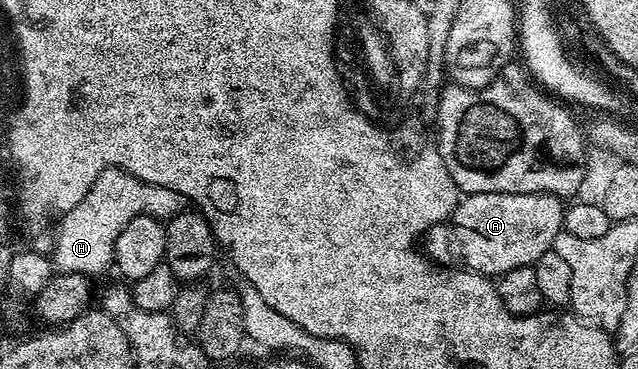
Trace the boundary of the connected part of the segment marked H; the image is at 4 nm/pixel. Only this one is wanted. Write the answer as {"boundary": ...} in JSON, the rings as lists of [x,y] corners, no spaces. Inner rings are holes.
{"boundary":[[[110,168],[102,171],[98,175],[98,179],[94,179],[94,183],[86,191],[82,203],[78,203],[78,207],[74,207],[69,213],[66,213],[55,230],[55,268],[61,273],[82,273],[85,275],[100,273],[107,265],[109,268],[113,264],[112,252],[114,251],[114,243],[118,239],[122,227],[126,227],[126,223],[130,223],[130,219],[134,219],[135,217],[167,219],[173,213],[185,212],[185,209],[186,199],[178,191],[170,191],[166,187],[158,187],[157,185],[140,181],[133,173],[127,173],[125,169]]]}

